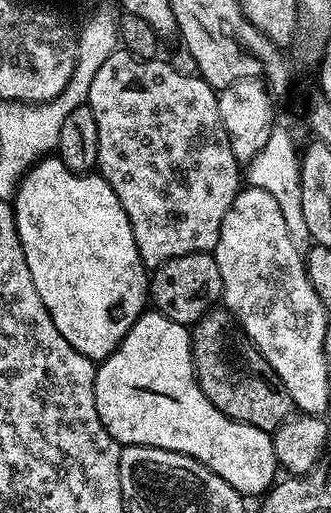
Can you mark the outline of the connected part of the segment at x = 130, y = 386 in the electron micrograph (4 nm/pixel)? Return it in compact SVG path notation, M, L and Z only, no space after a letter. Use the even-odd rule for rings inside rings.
M154 308L140 314L118 348L98 363L95 372L95 403L97 416L101 416L101 424L120 447L152 446L165 448L169 452L181 452L205 464L205 468L221 476L225 484L244 496L266 495L276 481L277 463L271 443L272 435L253 424L238 422L225 416L225 412L221 412L211 403L209 396L201 392L199 381L195 378L191 330L177 324L177 320L169 320L169 316Z

